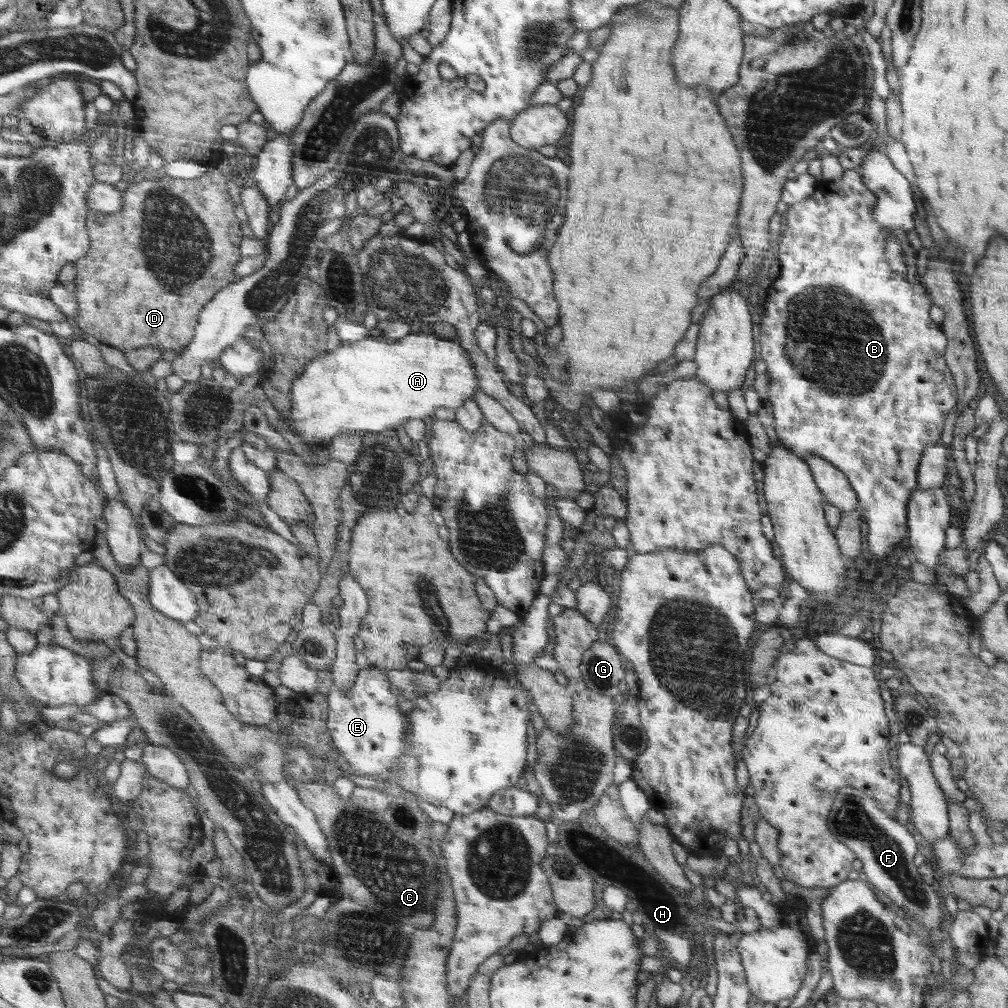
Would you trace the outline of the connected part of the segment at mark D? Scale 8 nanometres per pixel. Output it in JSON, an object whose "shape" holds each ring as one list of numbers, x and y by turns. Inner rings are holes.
{"shape":[[216,167,207,170,202,176,188,180,165,178,161,175,149,177,143,174,137,182,124,192,125,205,120,212,105,215,100,211,95,211,90,214,87,227,91,232,91,251,89,255,75,262,78,274,74,281,76,286,74,293,79,300,79,313,72,320,81,332,86,332,100,339,102,343,121,348,125,353,137,351,144,347,160,347,165,351,176,350,177,352,184,350,184,347,195,336,199,324,199,315,202,314,203,307,210,303,224,287,240,280,240,277,236,277,235,270,236,263,240,260,240,240,244,236,242,236,242,230,240,230,240,222,234,216,234,202,228,194,228,184,226,182,228,182,226,176,220,174,220,170]]}

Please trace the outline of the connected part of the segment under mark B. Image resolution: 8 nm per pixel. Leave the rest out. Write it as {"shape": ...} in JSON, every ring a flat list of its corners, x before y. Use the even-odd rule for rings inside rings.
{"shape":[[846,170,840,179,822,179,815,184,813,194,808,198,788,206,783,215,783,233,776,244,779,253,781,273,766,293,765,314,760,323,760,358,767,364,767,372,771,376,768,383,768,399,772,403,772,414,777,440,798,456,816,455,824,457,835,465,851,480,852,488,859,494,860,505,864,510,866,522,870,527,867,548,874,561,882,559,892,552,894,544,904,540,908,535,907,506,917,486,917,469,925,448,934,446,942,434,944,420,956,406,956,385,950,369,944,364,944,348,946,335,942,334,938,323,928,318,928,294,925,286,918,282,919,268,916,268,916,250,908,244,907,232,902,229,886,230,874,217,877,196,864,184,859,170],[894,235,900,241,907,274,902,276,894,272,884,256,884,242]]}

